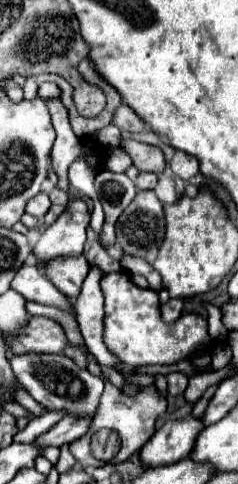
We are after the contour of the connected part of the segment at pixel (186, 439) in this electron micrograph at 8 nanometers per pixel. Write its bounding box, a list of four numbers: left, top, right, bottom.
[140,416,204,468]

